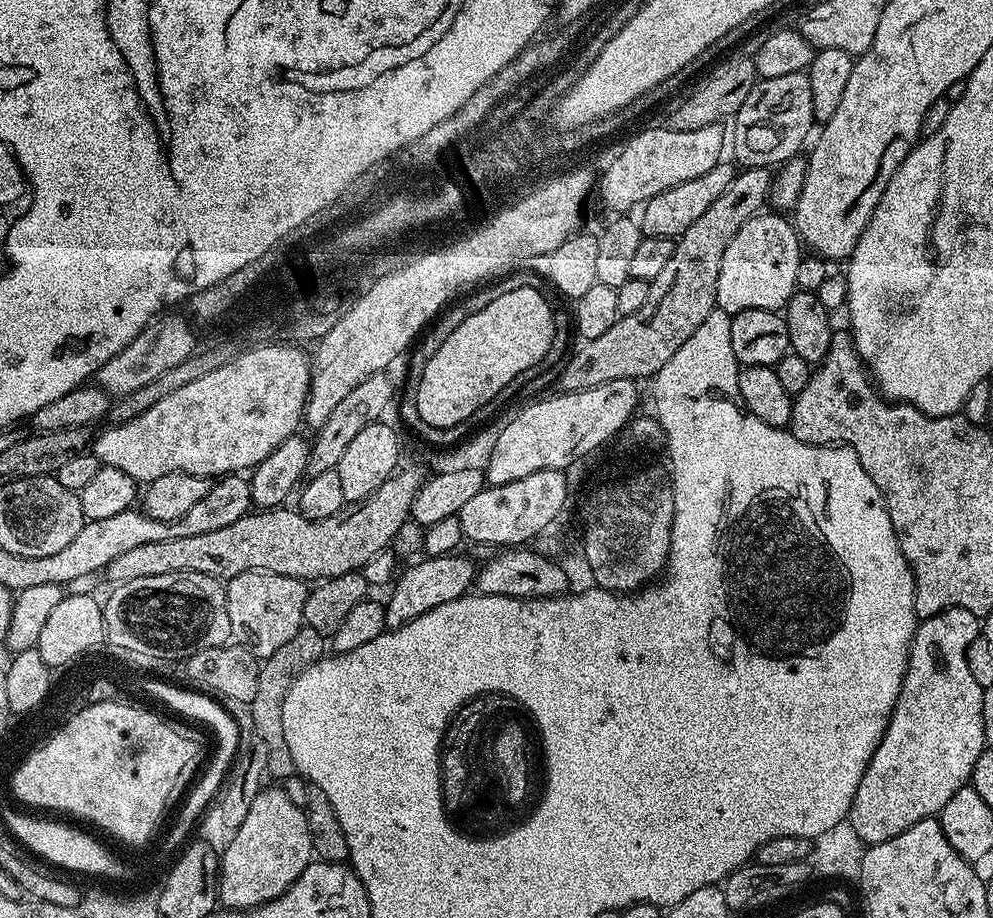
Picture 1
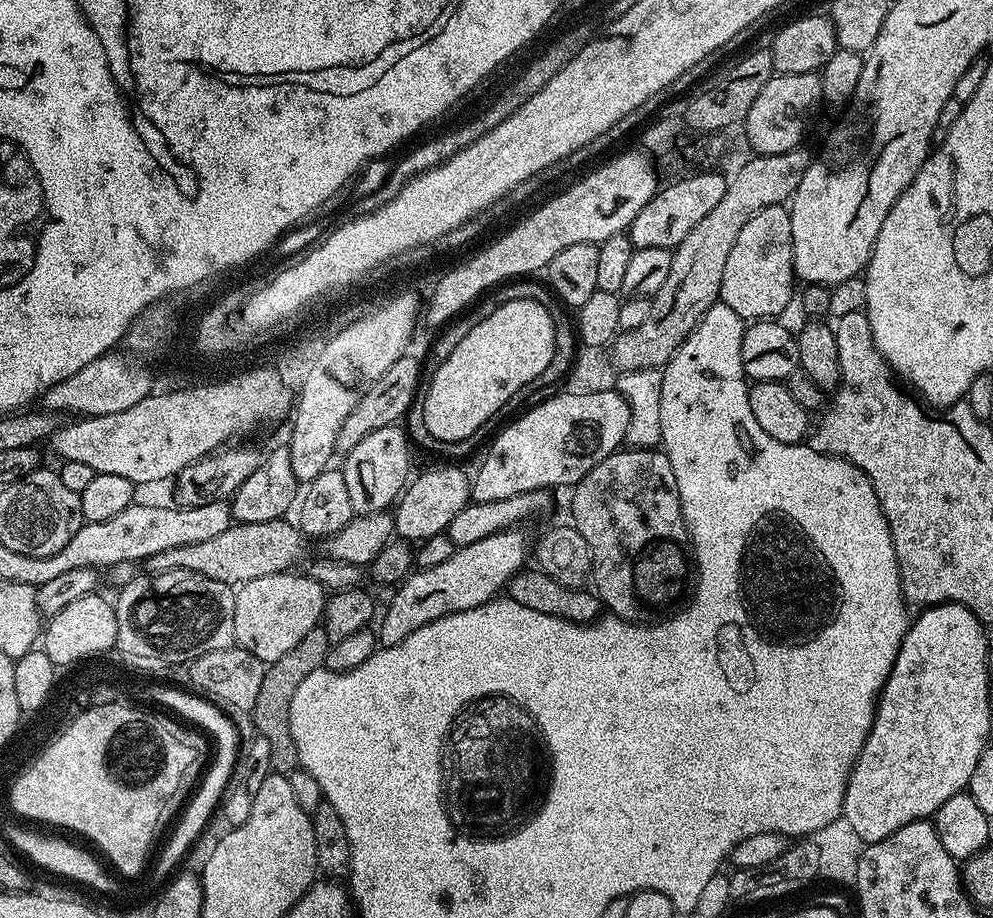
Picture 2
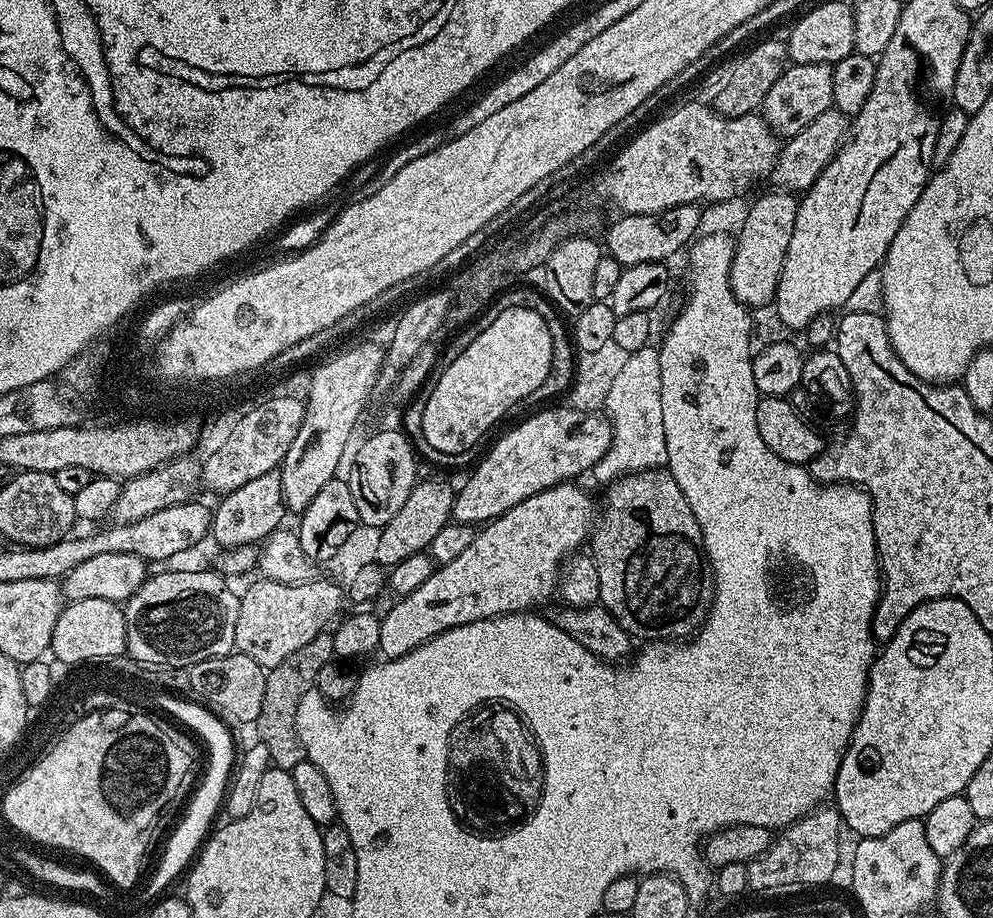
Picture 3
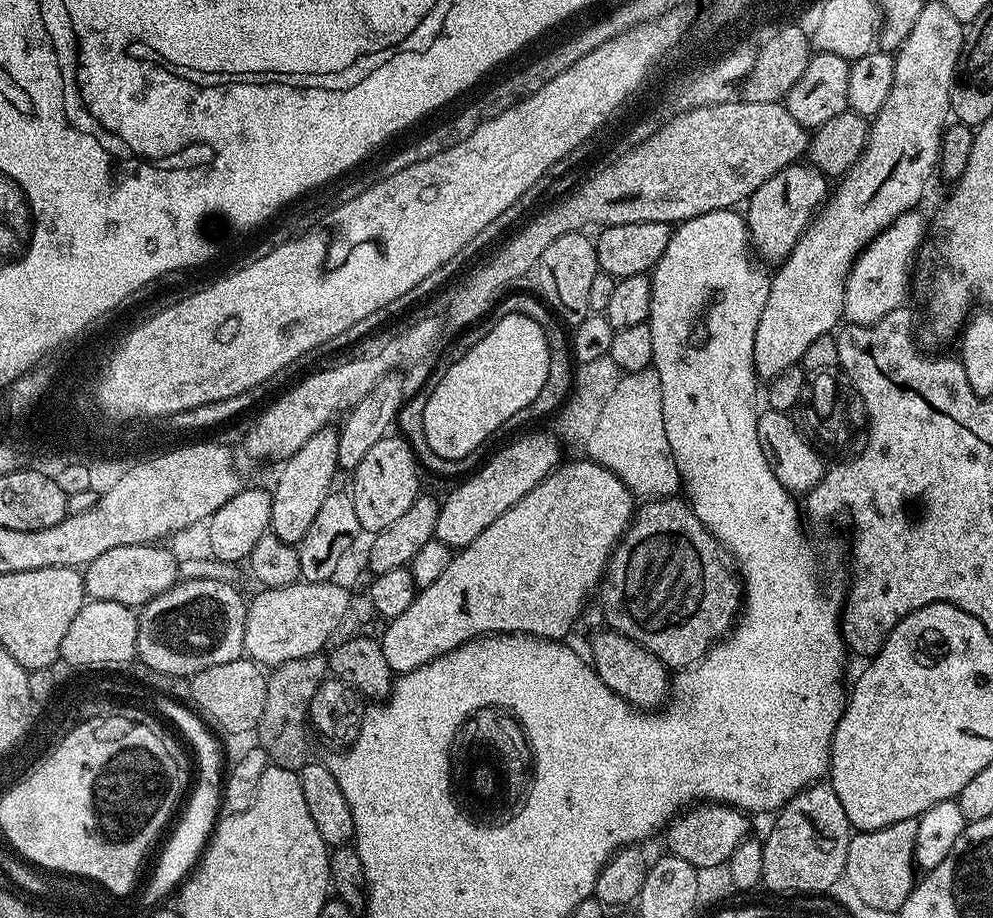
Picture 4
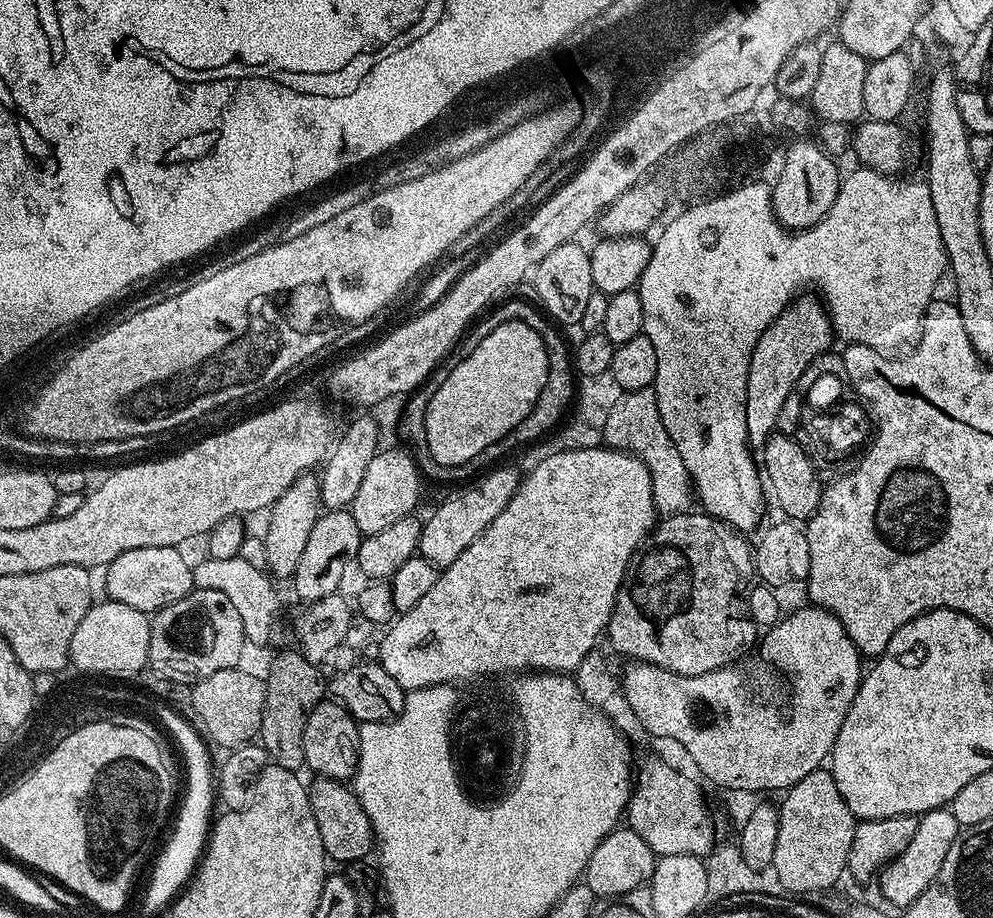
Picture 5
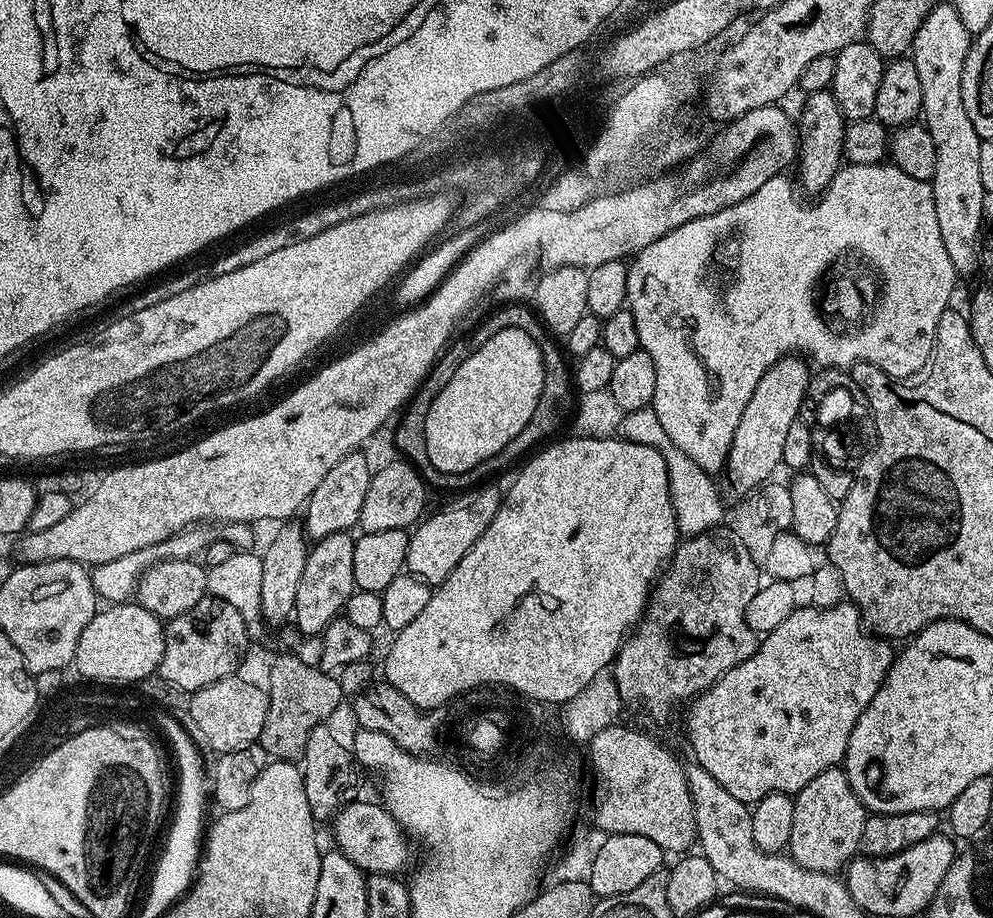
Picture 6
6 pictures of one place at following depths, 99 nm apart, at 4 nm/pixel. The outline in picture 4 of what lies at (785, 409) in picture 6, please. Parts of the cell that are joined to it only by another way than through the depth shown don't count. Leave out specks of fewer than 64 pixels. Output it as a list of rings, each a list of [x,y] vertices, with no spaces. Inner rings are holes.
[[[942,2],[925,3],[922,14],[918,14],[918,22],[914,22],[914,30],[910,30],[910,34],[902,42],[902,46],[895,53],[896,65],[894,66],[894,86],[890,86],[890,98],[886,98],[886,102],[882,106],[880,113],[871,121],[868,129],[868,144],[864,148],[864,152],[860,156],[859,162],[853,168],[849,169],[846,175],[839,181],[840,184],[835,185],[834,191],[829,195],[826,203],[821,207],[820,211],[813,216],[808,224],[807,230],[798,238],[798,242],[792,248],[792,252],[779,265],[780,268],[771,277],[768,286],[768,297],[766,298],[766,306],[762,306],[762,318],[758,318],[758,330],[754,330],[754,362],[756,363],[756,374],[761,381],[771,382],[777,376],[781,376],[788,368],[795,368],[801,363],[806,354],[806,350],[818,338],[827,336],[837,331],[838,325],[841,323],[844,315],[844,291],[846,290],[846,282],[848,275],[852,269],[853,262],[860,257],[864,247],[880,232],[884,232],[906,212],[911,212],[917,207],[916,204],[924,196],[924,187],[928,184],[928,179],[934,176],[938,168],[940,158],[940,140],[944,136],[944,130],[950,120],[950,109],[952,106],[952,80],[956,76],[956,66],[960,63],[960,52],[964,48],[964,36],[962,35],[962,21],[954,18],[954,14],[950,14],[950,10],[946,10],[946,6]]]

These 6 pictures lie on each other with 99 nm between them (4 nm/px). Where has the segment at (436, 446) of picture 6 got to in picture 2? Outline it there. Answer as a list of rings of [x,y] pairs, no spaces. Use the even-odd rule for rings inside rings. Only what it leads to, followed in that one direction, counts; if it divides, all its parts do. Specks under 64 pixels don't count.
[[[511,300],[505,304],[497,304],[494,314],[484,316],[458,346],[450,353],[450,358],[438,366],[438,370],[427,381],[423,389],[424,421],[426,430],[434,438],[442,442],[458,442],[472,440],[475,432],[487,422],[491,416],[500,412],[500,407],[515,394],[519,388],[532,384],[543,377],[554,358],[554,322],[550,322],[550,314],[546,314],[546,306],[533,300]]]

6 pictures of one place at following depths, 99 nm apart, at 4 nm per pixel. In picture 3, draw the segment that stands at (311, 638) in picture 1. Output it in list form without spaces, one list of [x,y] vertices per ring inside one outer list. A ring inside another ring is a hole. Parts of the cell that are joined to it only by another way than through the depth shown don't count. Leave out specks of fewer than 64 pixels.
[[[325,630],[318,634],[318,638],[306,642],[306,646],[294,650],[294,654],[290,654],[290,658],[285,658],[283,662],[278,662],[278,666],[267,669],[266,695],[262,698],[262,714],[258,714],[254,728],[255,731],[260,731],[259,743],[266,746],[275,767],[290,770],[294,766],[298,766],[298,762],[306,759],[304,744],[296,733],[298,706],[305,703],[307,696],[304,695],[308,691],[310,693],[313,691],[322,666],[333,663],[335,656],[332,632]]]

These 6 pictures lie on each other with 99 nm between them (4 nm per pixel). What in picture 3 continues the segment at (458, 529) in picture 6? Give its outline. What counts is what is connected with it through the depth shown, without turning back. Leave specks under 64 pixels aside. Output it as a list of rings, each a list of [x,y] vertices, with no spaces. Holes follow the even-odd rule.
[[[548,406],[545,412],[536,412],[533,414],[529,420],[524,420],[521,422],[517,428],[512,428],[484,457],[480,460],[480,465],[473,470],[472,473],[468,476],[468,481],[465,482],[461,488],[457,487],[455,489],[456,497],[454,498],[454,506],[452,507],[452,520],[458,524],[470,524],[473,526],[483,526],[488,523],[490,520],[497,520],[502,514],[506,514],[506,510],[510,510],[514,506],[518,506],[518,502],[526,502],[526,498],[530,498],[534,494],[538,494],[542,490],[550,490],[554,486],[559,484],[566,484],[572,481],[575,481],[576,476],[580,476],[583,472],[586,474],[591,473],[596,463],[606,454],[607,448],[611,444],[612,436],[612,424],[608,420],[607,416],[601,414],[599,411],[595,412],[580,412],[578,409],[571,408],[569,406],[562,406],[562,408],[552,408],[556,406]]]

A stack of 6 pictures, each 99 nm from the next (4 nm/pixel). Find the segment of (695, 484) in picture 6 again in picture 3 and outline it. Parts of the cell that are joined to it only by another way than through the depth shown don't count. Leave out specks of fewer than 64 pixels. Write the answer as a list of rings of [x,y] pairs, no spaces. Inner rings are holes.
[[[649,344],[642,350],[629,353],[626,363],[611,383],[603,407],[612,424],[611,444],[595,464],[593,478],[601,484],[608,484],[632,472],[645,472],[667,465],[662,421],[661,360],[657,347]]]

